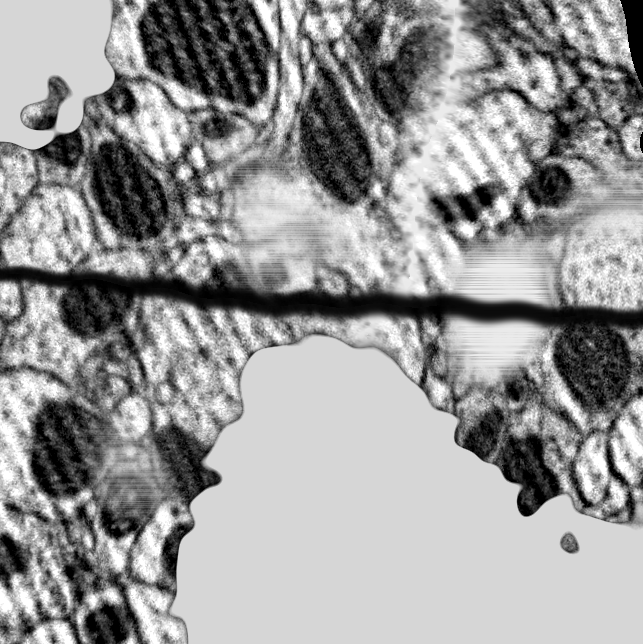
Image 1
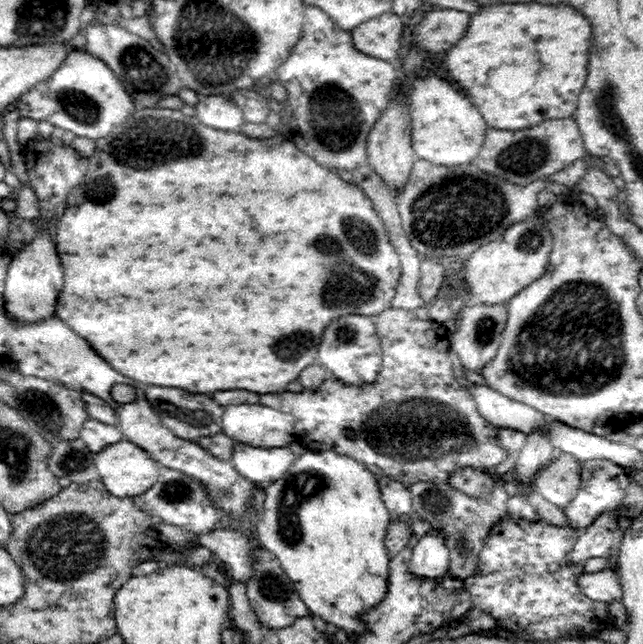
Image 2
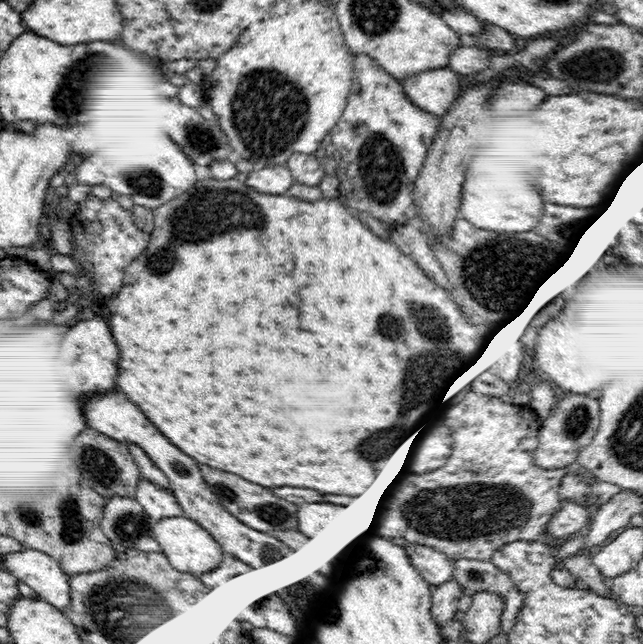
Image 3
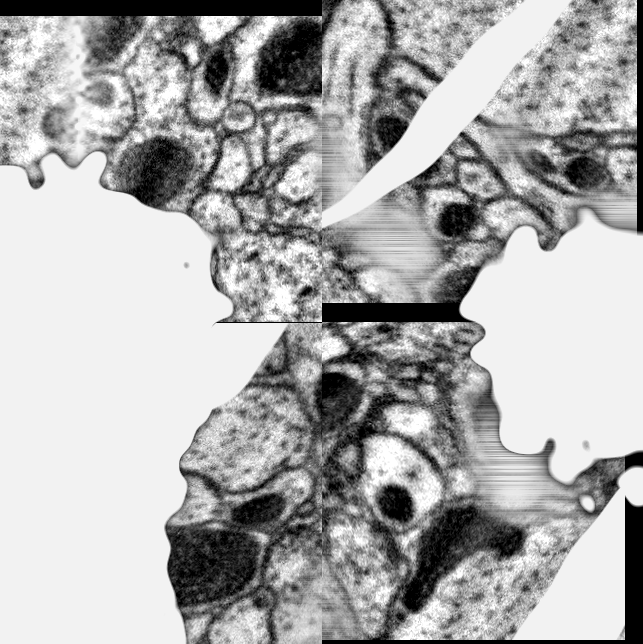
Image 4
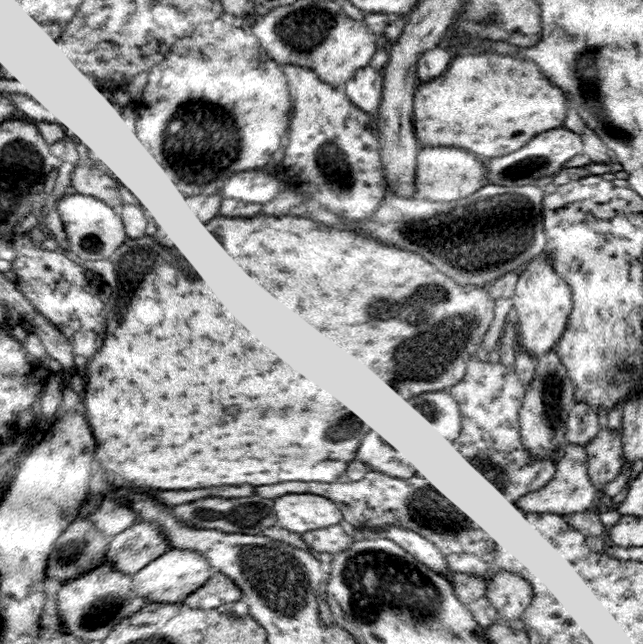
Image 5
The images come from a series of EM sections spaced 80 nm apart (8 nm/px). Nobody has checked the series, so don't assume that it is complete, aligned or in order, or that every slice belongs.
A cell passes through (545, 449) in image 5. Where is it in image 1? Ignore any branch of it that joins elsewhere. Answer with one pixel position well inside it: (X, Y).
(222, 137)

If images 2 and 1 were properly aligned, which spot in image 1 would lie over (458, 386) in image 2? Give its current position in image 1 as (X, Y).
(281, 134)

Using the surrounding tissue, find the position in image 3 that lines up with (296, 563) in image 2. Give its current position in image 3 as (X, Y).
(332, 638)

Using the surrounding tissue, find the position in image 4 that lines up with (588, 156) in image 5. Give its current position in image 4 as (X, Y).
(314, 498)

